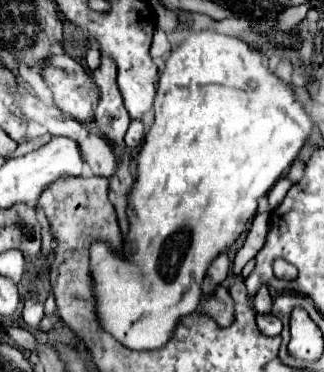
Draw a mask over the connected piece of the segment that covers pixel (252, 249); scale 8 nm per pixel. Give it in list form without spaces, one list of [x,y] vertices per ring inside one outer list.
[[[257,214],[253,224],[251,224],[251,230],[247,234],[245,244],[241,246],[241,250],[235,256],[235,262],[233,262],[235,274],[239,274],[241,268],[259,254],[259,250],[265,246],[267,234],[269,234],[269,214]]]

